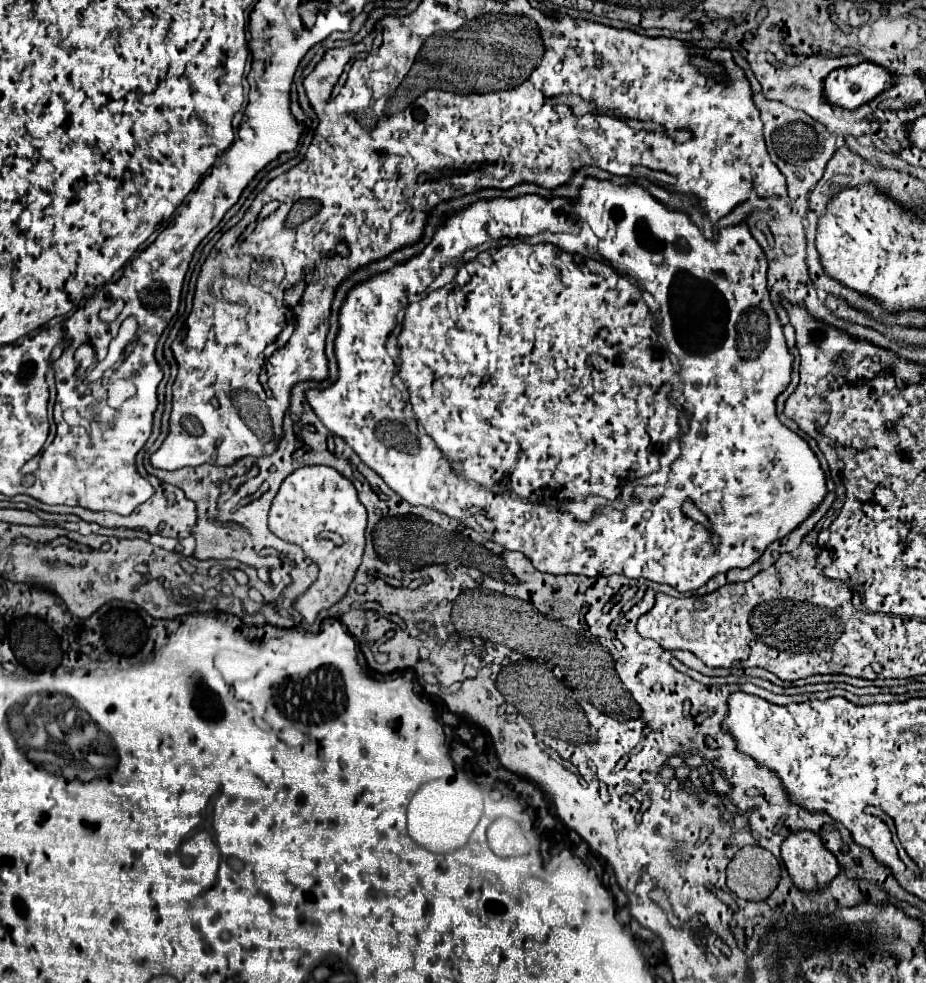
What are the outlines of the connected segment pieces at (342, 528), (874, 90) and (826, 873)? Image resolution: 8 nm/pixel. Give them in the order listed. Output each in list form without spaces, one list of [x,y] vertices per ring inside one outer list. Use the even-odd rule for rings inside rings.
[[[305,466],[295,470],[283,480],[269,508],[269,530],[281,540],[301,546],[303,552],[309,558],[313,558],[315,564],[319,566],[319,578],[295,602],[295,608],[303,614],[303,618],[309,624],[315,622],[321,610],[331,608],[345,596],[355,576],[355,570],[361,564],[361,556],[365,550],[365,528],[367,528],[367,510],[359,502],[355,486],[335,468]],[[325,530],[337,532],[343,538],[343,544],[335,546],[331,540],[323,538],[321,532]]]
[[[861,62],[857,66],[835,68],[829,72],[829,76],[823,80],[823,96],[833,106],[855,110],[861,104],[875,100],[895,82],[895,74],[887,68],[873,62]]]
[[[809,830],[789,834],[781,844],[781,858],[793,884],[803,892],[823,890],[839,874],[835,856]]]

